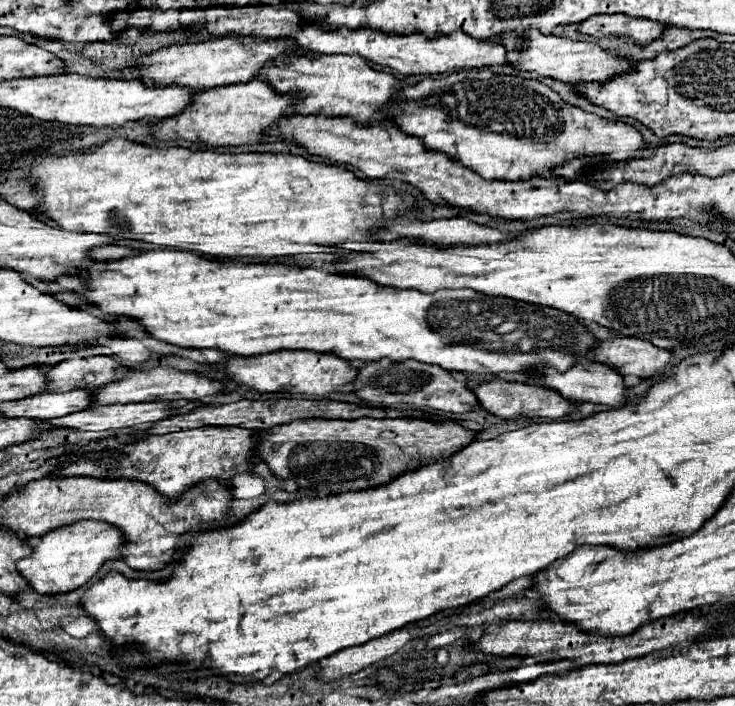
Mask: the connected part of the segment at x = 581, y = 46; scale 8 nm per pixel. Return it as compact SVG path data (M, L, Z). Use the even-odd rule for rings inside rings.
M526 30L522 34L494 36L492 42L500 42L508 50L508 64L514 66L516 70L536 72L544 78L554 78L564 84L604 82L604 80L610 80L612 74L622 74L634 66L634 62L626 58L616 58L588 42L572 42L562 36L544 36L538 30ZM520 38L528 38L528 46L524 46L524 50L520 50Z

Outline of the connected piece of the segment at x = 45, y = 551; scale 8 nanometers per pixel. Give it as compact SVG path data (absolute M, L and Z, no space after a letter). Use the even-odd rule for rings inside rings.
M80 520L44 534L32 554L18 560L16 568L38 594L66 594L84 586L106 560L118 558L122 542L124 536L118 528L96 520Z

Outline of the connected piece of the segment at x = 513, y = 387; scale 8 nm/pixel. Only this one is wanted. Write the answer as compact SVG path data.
M486 380L480 382L476 386L468 386L472 388L472 392L476 394L478 402L482 408L486 408L490 414L498 416L498 418L534 418L534 416L542 416L548 420L562 420L566 418L570 412L574 412L574 404L564 400L556 390L548 390L542 386L532 386L526 382L504 382L504 380Z

